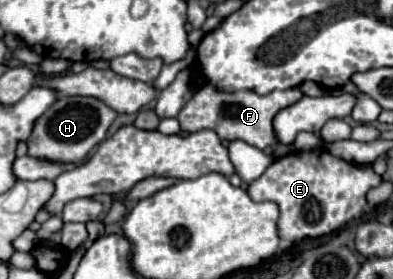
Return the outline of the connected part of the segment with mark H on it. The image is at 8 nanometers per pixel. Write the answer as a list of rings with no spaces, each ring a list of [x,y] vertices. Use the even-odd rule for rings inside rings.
[[[59,96],[55,104],[35,120],[31,136],[27,140],[27,154],[57,164],[81,164],[87,160],[89,152],[107,136],[107,130],[115,118],[117,112],[97,98]]]

